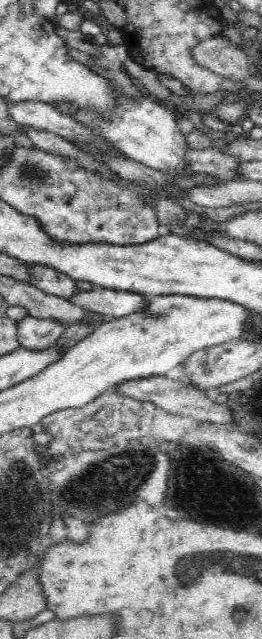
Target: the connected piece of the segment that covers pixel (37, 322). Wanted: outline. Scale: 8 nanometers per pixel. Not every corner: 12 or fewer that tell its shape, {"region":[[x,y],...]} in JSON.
{"region":[[30,314],[16,320],[20,345],[54,346],[66,325]]}

